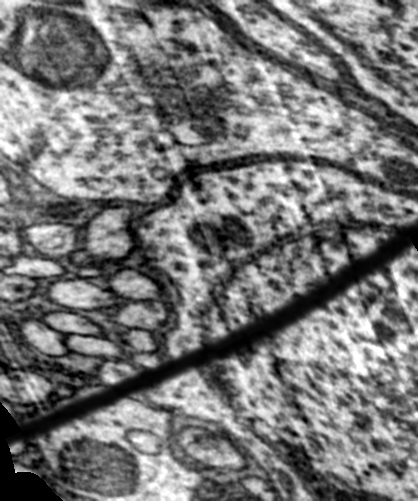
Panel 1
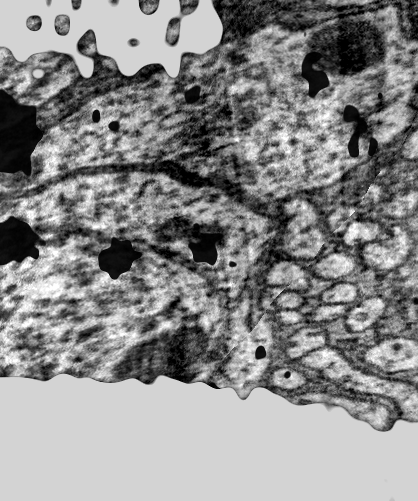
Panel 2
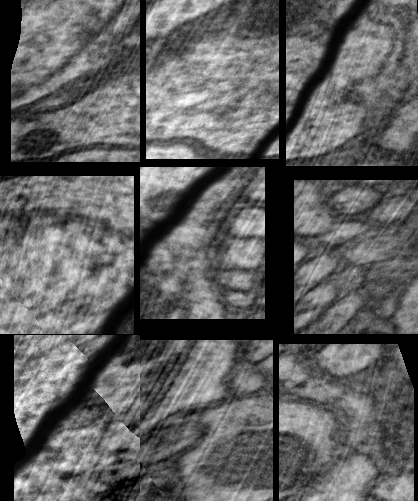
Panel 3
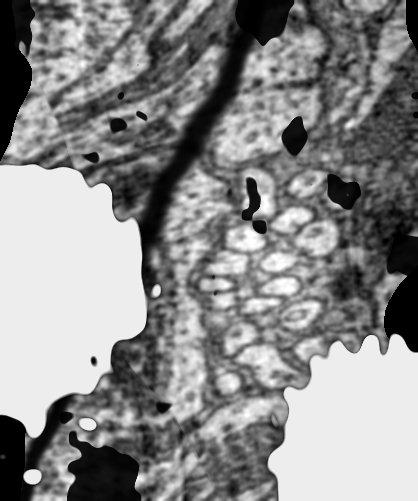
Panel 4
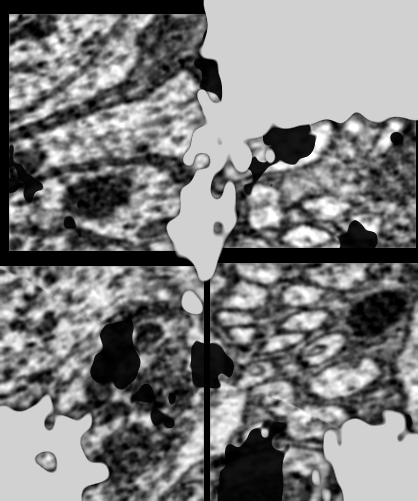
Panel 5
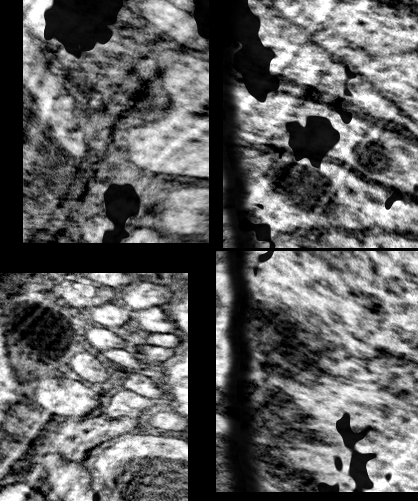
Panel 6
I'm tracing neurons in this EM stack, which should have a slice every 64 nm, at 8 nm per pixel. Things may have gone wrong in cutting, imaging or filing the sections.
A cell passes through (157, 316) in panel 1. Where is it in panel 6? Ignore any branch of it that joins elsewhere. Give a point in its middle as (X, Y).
(153, 321)

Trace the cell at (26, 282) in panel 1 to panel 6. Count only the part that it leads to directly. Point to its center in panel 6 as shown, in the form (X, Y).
(80, 294)

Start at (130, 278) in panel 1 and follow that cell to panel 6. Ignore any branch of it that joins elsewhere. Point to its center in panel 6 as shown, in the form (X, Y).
(143, 296)

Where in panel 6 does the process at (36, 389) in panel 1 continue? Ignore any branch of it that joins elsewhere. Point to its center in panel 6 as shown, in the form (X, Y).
(66, 398)

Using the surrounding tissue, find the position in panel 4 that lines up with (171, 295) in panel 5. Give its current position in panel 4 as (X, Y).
(156, 265)

